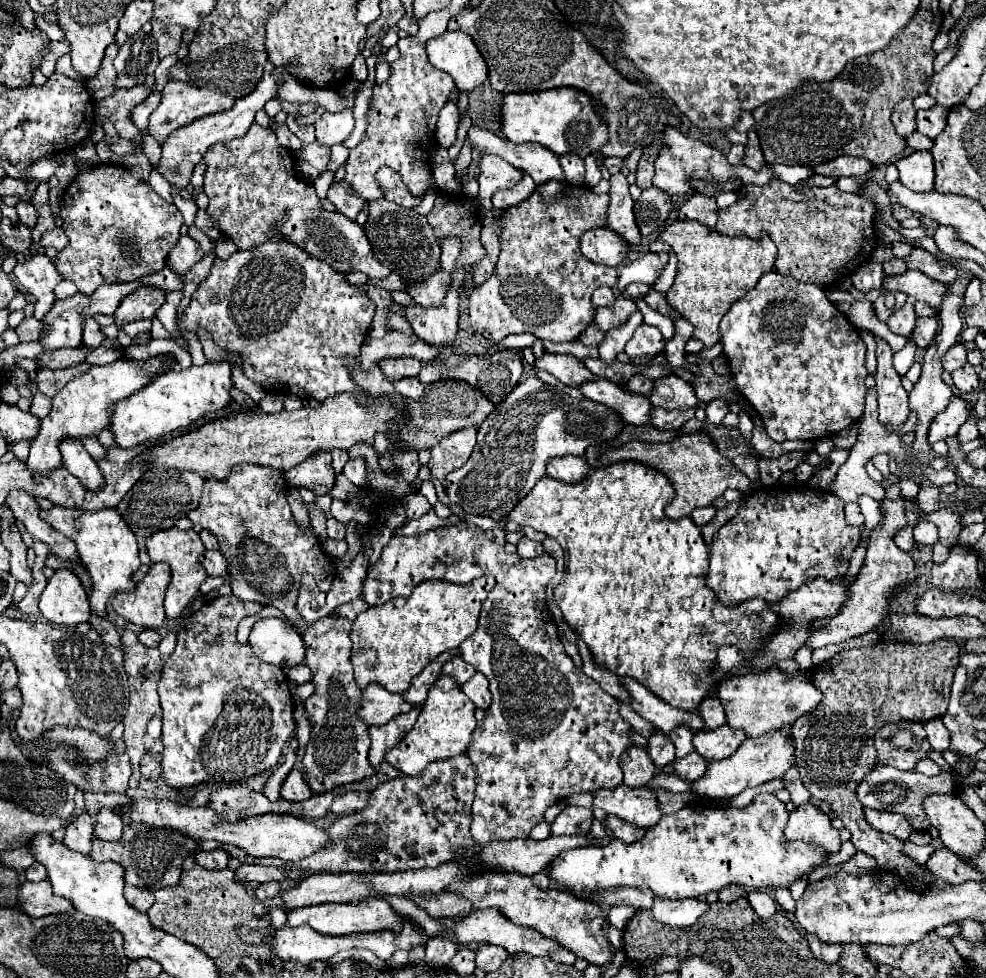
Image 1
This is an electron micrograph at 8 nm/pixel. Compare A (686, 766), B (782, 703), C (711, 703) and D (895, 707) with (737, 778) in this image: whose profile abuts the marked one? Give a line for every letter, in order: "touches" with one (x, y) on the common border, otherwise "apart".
A: touches (702, 775)
B: touches (764, 733)
C: apart
D: touches (794, 749)

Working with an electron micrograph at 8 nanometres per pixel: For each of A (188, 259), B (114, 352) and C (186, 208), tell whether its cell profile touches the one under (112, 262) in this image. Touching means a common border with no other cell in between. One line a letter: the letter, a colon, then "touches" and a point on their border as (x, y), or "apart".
A: touches (171, 249)
B: apart
C: touches (180, 212)

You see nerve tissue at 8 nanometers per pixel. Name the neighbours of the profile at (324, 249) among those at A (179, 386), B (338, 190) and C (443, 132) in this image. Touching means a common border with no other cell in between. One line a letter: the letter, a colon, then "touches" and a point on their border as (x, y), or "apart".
A: apart
B: touches (345, 215)
C: apart

